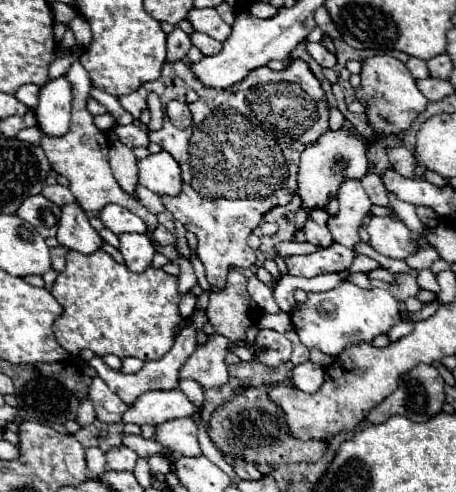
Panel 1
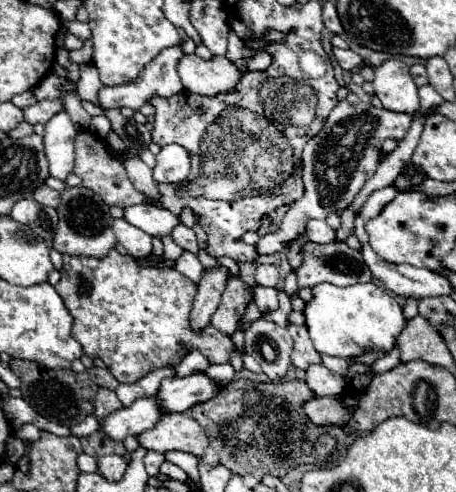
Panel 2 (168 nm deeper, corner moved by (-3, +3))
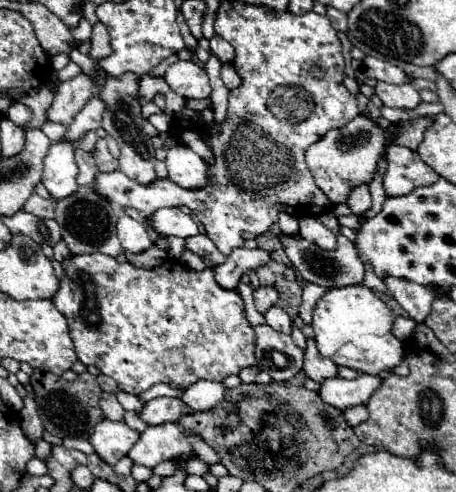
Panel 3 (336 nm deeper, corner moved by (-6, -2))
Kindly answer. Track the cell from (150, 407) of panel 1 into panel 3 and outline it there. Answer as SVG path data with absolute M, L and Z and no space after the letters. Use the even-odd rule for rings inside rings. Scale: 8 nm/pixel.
M102 420L96 424L94 434L90 436L90 444L94 446L94 452L114 466L122 456L128 454L132 444L138 440L138 432L128 428L124 422L112 422L112 420Z

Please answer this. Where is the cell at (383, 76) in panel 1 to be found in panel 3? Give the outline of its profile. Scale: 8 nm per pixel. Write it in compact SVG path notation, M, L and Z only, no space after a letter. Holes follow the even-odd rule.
M378 82L376 94L384 102L384 106L390 106L390 108L414 108L420 104L420 94L414 90L412 84L396 86L396 84Z

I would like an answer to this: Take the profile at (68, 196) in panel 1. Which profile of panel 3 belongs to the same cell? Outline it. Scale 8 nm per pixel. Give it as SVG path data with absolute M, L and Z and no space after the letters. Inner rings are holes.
M32 194L26 204L24 210L38 216L38 218L54 218L54 202L52 200L44 200L38 194Z

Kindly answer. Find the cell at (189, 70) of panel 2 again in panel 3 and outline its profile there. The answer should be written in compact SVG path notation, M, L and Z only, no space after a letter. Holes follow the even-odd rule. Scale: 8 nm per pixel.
M190 60L188 62L174 62L166 70L164 80L168 82L168 86L172 86L172 90L176 90L176 94L180 94L186 100L208 98L212 92L206 72Z

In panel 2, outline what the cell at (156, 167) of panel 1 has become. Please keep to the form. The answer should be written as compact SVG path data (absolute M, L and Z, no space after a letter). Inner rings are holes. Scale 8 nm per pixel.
M165 145L157 155L153 179L157 183L181 183L183 179L187 179L189 169L189 153L179 145Z

